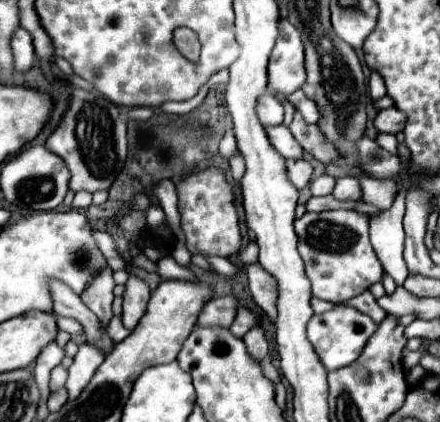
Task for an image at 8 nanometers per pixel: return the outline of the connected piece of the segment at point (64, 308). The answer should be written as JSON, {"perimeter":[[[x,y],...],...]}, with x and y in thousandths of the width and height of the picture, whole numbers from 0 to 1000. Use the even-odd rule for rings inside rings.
{"perimeter":[[[114,664],[114,692],[118,692],[118,716],[123,716],[123,739],[136,749],[177,758],[191,773],[200,810],[214,810],[223,825],[236,825],[236,829],[259,820],[245,791],[227,782],[227,763],[218,744],[200,735],[200,725],[182,711],[177,697],[168,697],[150,673],[136,673],[136,664]]]}

